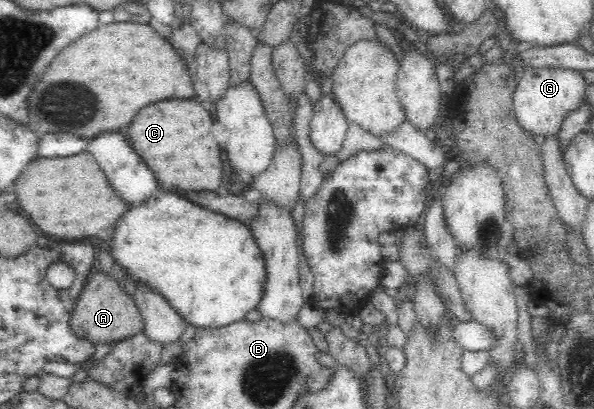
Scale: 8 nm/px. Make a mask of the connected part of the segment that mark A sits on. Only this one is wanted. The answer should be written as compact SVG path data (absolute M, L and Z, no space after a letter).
M100 270L92 271L72 313L72 320L69 322L71 331L77 337L87 337L91 343L115 343L137 334L143 326L143 316L134 298L111 275L107 276Z

